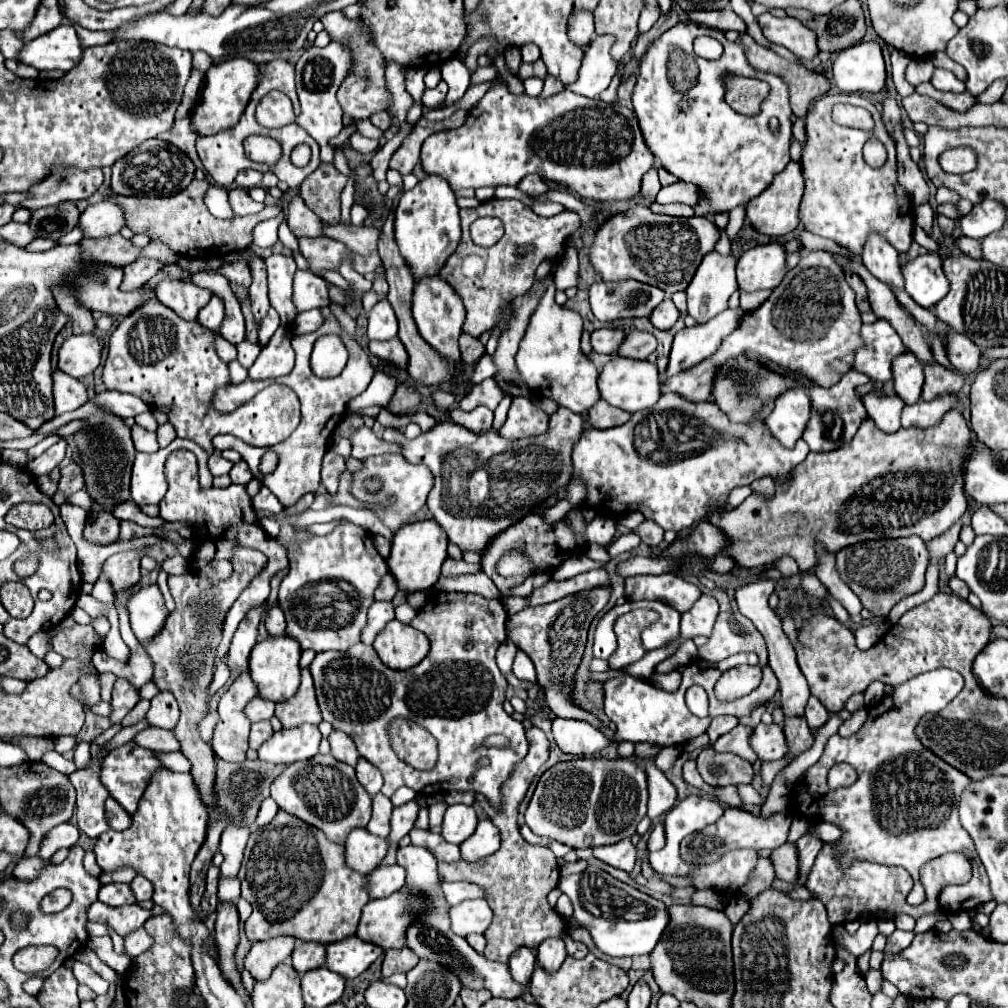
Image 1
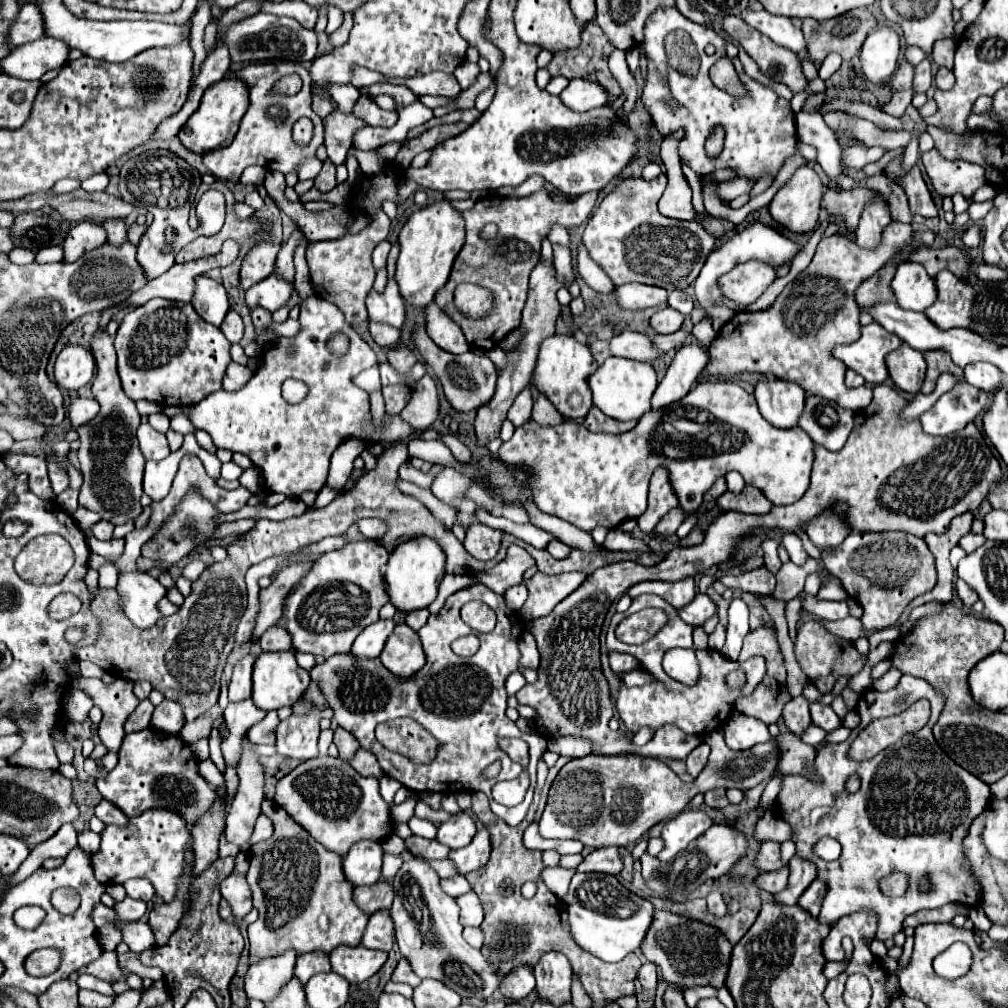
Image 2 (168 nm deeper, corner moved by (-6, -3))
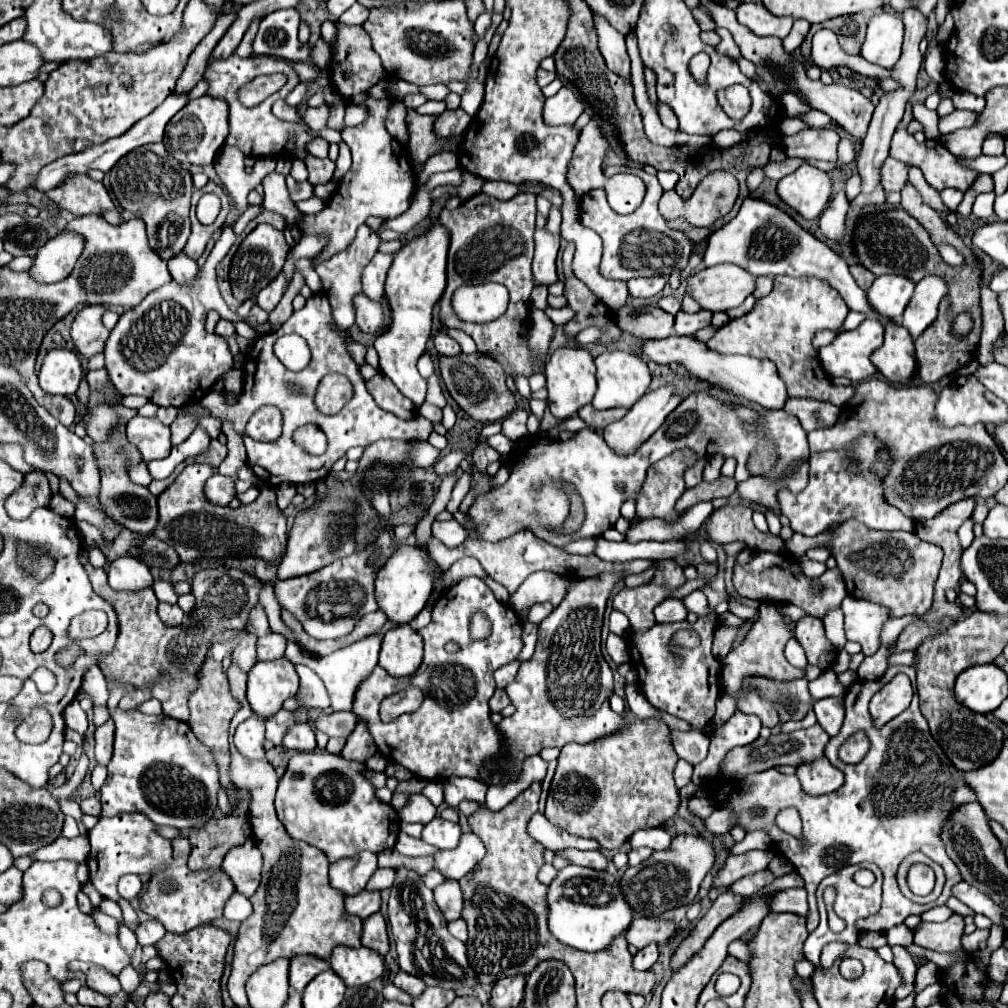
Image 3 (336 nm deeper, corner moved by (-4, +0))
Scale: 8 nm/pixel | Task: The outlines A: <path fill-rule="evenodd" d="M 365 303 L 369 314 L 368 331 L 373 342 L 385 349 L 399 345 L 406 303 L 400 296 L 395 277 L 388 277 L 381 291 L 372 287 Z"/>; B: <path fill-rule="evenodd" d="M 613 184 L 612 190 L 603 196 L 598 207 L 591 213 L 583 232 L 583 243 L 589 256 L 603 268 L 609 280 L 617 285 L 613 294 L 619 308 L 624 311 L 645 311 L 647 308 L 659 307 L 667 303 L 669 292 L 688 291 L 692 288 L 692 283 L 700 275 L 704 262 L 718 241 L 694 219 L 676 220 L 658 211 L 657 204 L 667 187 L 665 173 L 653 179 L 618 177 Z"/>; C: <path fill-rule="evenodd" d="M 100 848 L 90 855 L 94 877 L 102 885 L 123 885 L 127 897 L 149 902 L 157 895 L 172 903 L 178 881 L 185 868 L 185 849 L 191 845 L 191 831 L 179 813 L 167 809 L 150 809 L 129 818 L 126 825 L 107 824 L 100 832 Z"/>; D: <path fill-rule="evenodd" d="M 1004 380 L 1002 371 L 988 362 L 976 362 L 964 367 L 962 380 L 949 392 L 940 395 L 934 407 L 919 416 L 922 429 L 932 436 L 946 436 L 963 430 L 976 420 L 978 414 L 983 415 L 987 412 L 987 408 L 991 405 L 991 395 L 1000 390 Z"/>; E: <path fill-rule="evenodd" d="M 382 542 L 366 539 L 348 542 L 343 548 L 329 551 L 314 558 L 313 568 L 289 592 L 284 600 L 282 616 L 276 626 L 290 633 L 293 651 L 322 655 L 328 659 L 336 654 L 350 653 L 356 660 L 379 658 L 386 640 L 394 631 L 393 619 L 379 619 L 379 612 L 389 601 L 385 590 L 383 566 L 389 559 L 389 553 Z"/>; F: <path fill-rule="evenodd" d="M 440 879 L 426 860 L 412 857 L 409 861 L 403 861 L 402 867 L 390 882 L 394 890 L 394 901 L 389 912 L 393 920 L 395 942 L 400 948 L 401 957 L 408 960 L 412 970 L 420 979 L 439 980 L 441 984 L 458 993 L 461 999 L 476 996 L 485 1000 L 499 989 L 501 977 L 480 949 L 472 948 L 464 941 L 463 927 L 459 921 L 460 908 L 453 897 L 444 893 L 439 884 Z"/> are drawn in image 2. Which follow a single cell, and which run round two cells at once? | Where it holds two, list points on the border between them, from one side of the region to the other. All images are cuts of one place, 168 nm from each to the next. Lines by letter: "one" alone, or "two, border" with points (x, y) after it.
A: two, border (369, 320), (389, 323), (399, 329)
B: two, border (617, 285), (626, 282), (646, 283), (663, 287), (668, 293)
C: two, border (123, 884), (132, 877), (144, 877), (151, 883), (155, 894)
D: two, border (962, 380), (983, 389), (990, 395)
E: two, border (378, 618), (356, 637), (349, 647), (349, 652)
F: one

